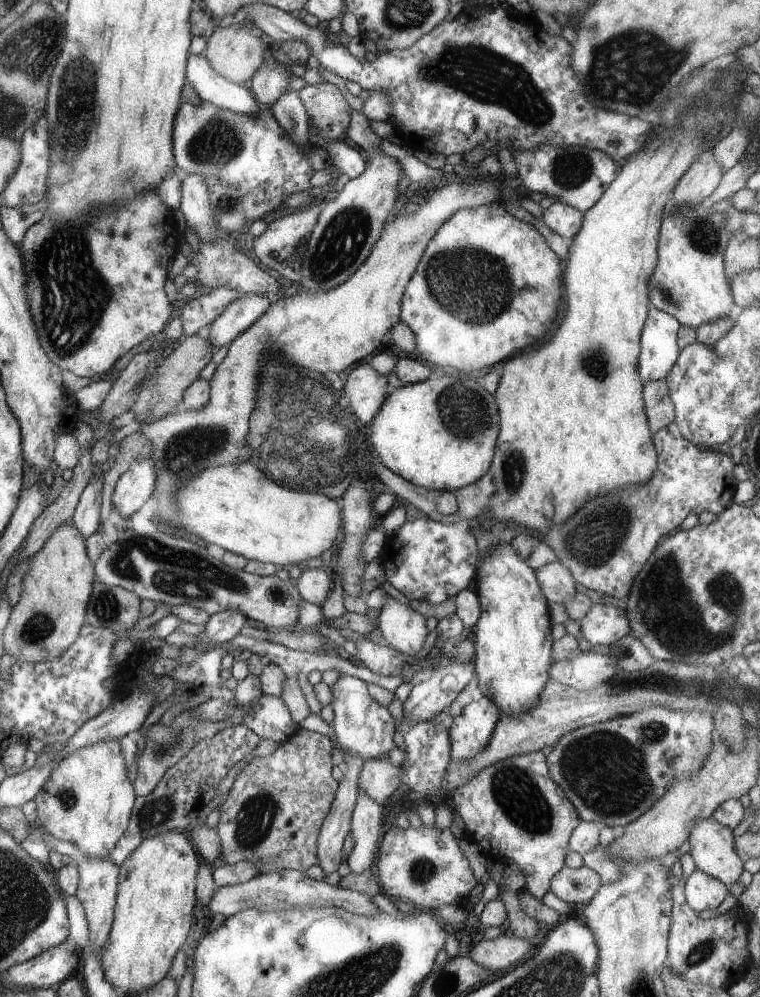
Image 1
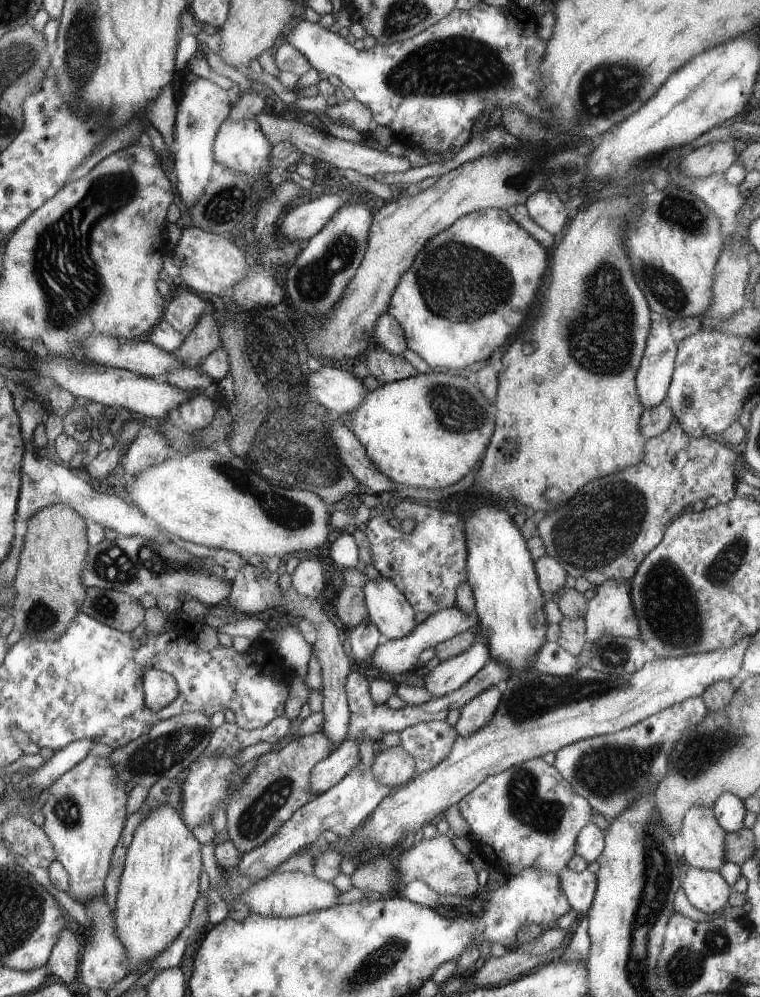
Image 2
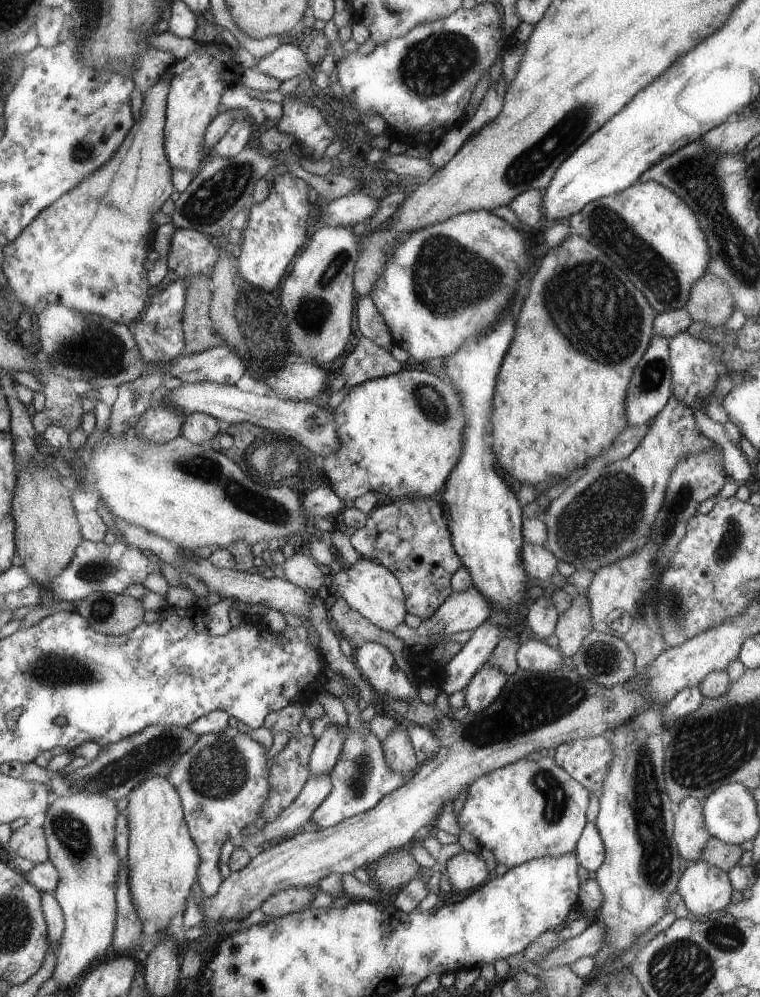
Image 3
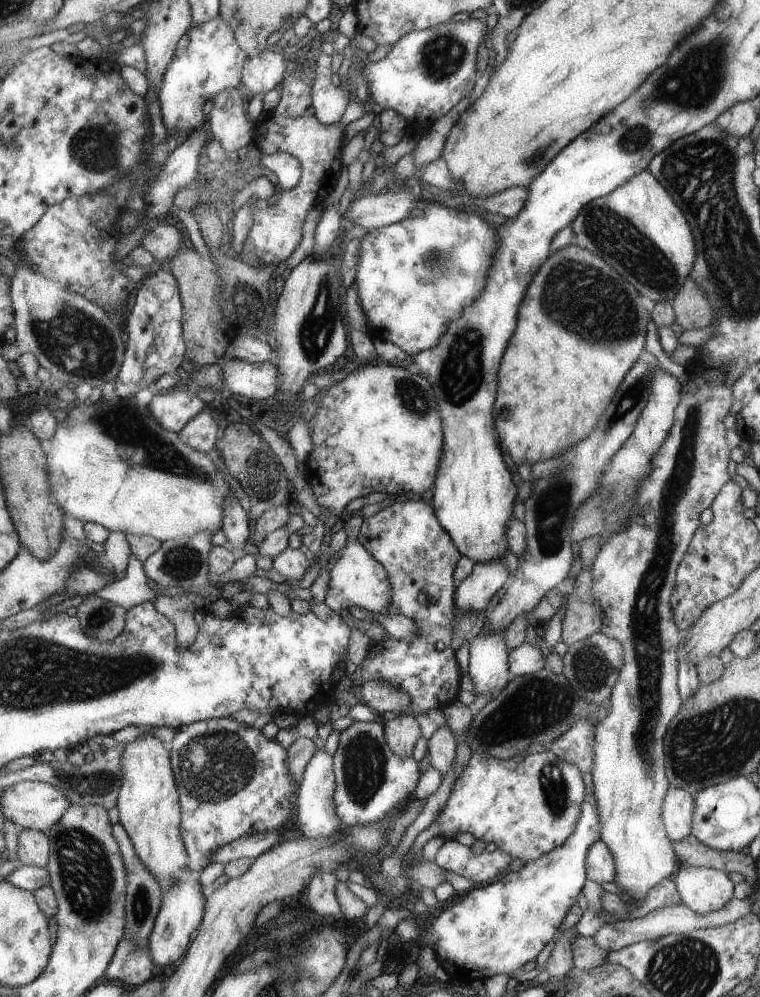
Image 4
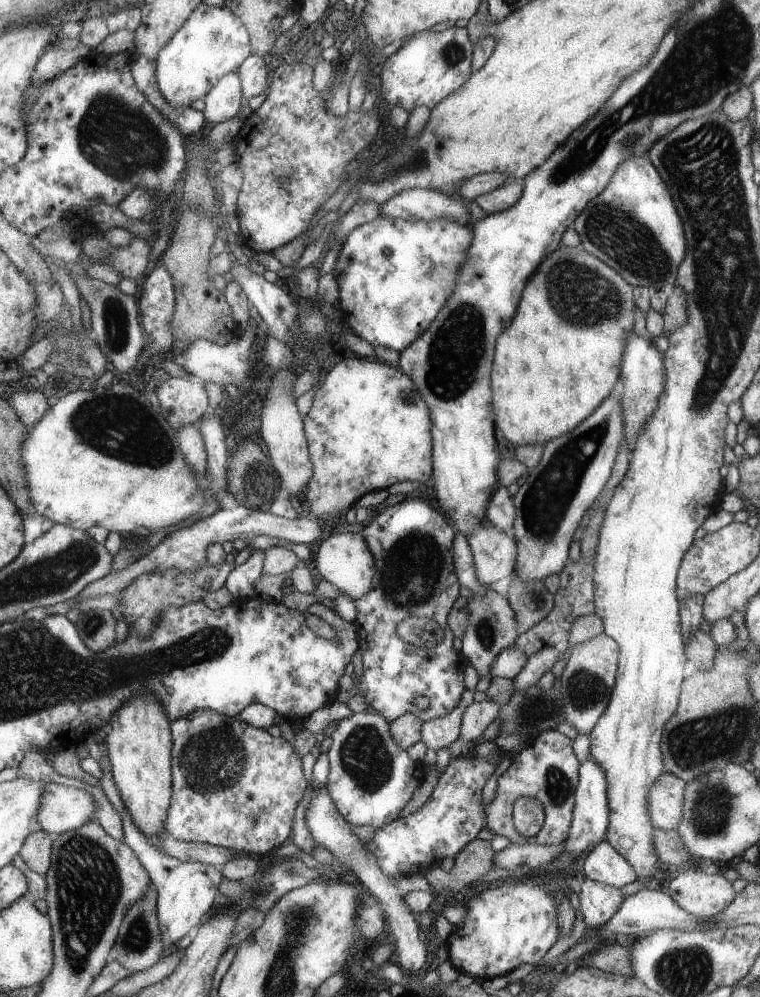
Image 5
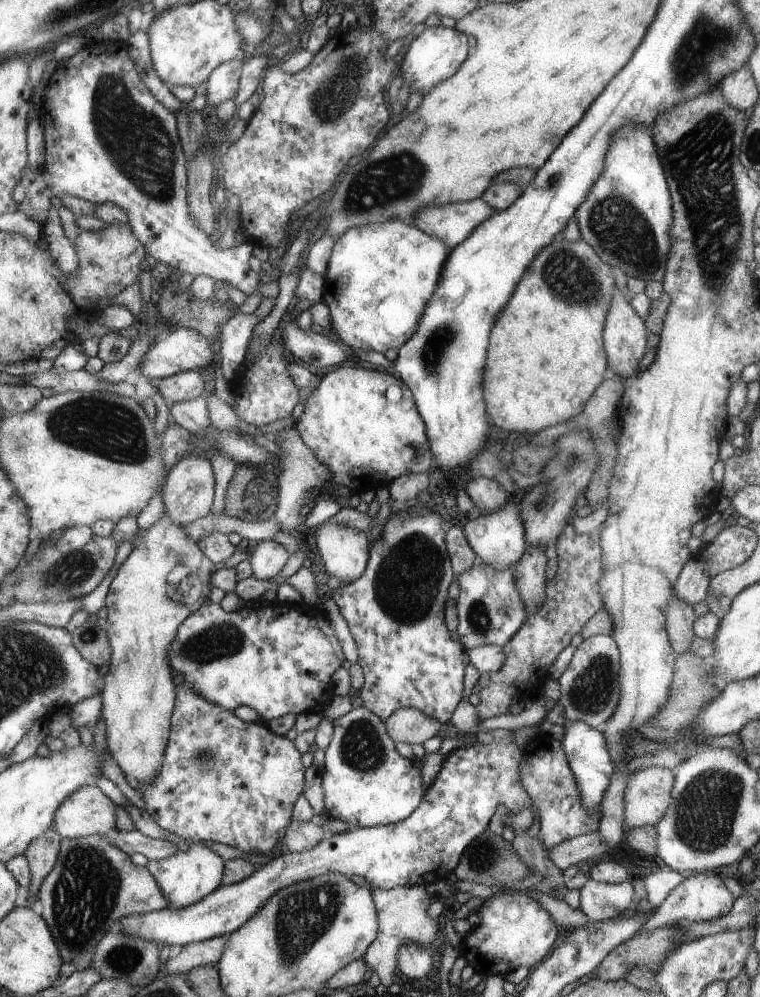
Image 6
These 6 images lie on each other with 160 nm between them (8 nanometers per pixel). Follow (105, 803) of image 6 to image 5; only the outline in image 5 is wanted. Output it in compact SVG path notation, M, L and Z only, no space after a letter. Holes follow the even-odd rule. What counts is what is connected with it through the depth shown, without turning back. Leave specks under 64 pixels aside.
M51 782L45 786L36 826L51 834L77 829L96 818L96 802L85 790Z

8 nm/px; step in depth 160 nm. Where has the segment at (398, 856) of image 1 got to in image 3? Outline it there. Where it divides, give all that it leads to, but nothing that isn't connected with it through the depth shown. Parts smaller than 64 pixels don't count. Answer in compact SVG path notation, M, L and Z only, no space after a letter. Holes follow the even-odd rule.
M466 849L447 860L440 869L444 869L452 890L460 890L460 892L462 890L473 891L476 886L484 884L488 876L486 864Z

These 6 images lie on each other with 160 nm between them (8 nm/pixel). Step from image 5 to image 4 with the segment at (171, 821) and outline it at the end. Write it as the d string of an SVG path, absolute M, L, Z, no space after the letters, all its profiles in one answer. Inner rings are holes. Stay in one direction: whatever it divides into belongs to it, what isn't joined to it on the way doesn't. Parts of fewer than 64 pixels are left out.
M233 718L198 721L186 726L169 744L173 774L181 801L181 835L189 851L189 870L200 874L211 863L215 850L237 838L281 829L292 821L296 780L290 776L288 752L276 740L267 739L261 729L246 728Z

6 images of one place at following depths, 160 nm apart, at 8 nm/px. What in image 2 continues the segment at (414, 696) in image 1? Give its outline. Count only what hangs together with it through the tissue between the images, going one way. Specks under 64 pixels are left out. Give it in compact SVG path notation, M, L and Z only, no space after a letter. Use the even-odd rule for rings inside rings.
M475 642L466 652L443 660L424 675L424 688L434 699L450 694L484 668L490 659L488 647L482 642Z

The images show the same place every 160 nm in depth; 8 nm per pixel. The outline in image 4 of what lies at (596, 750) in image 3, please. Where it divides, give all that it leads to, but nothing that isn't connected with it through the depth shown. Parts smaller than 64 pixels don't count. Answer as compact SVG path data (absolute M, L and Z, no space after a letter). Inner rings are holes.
M585 718L577 720L560 738L546 746L558 758L590 774L594 764L595 728Z

